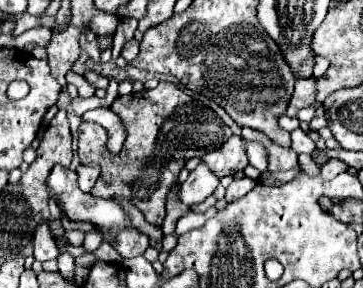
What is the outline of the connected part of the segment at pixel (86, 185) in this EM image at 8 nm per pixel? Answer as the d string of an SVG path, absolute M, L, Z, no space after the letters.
M79 166L77 168L77 174L79 174L79 188L83 192L91 192L93 186L95 186L95 180L99 178L99 168L97 166Z

